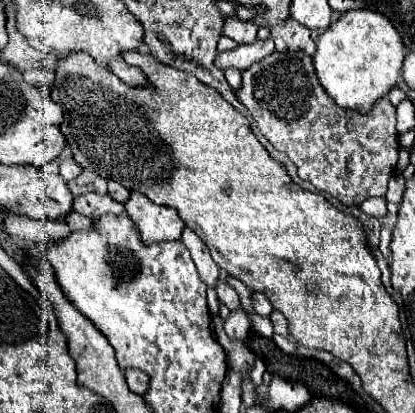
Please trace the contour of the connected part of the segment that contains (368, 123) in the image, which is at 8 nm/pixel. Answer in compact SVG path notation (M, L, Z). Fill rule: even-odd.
M302 50L274 52L268 58L252 64L242 72L242 90L236 94L256 120L260 132L268 142L284 152L296 166L298 176L314 184L320 192L326 192L340 200L344 206L360 206L368 198L384 196L388 180L398 166L398 132L396 132L396 108L388 98L380 98L368 114L340 108L320 86L312 58Z

